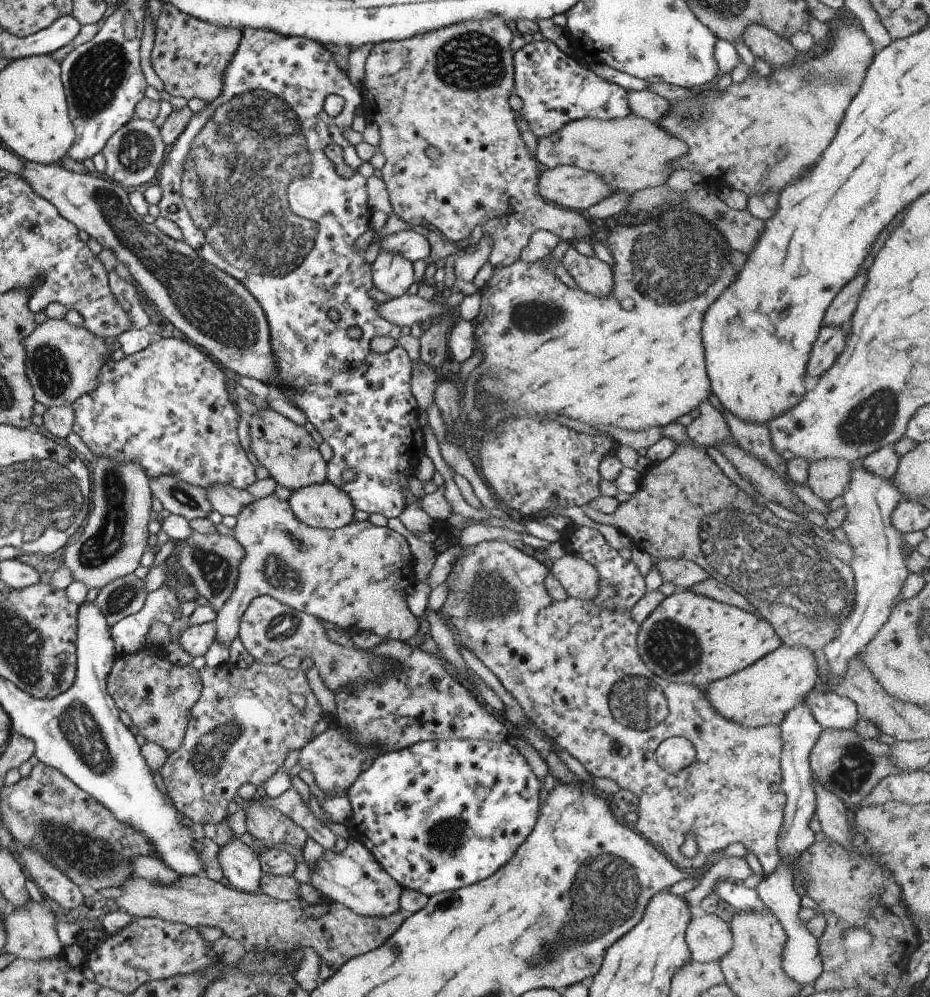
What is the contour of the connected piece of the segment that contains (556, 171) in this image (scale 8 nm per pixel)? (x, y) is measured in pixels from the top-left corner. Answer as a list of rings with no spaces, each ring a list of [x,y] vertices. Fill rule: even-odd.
[[[570,165],[556,166],[539,174],[536,188],[546,202],[581,213],[614,192],[600,174]]]

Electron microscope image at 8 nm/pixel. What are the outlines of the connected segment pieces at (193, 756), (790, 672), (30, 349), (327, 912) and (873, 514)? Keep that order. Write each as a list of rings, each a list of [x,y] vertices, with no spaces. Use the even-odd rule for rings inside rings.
[[[251,660],[248,663],[248,668],[238,668],[238,664],[224,664],[222,668],[212,668],[212,667],[203,667],[199,670],[200,680],[202,680],[202,692],[198,702],[192,706],[190,709],[190,720],[186,728],[186,734],[182,740],[182,744],[178,747],[178,750],[175,750],[173,753],[169,753],[166,764],[159,770],[160,775],[163,778],[164,786],[168,790],[170,798],[174,802],[174,806],[181,812],[182,815],[187,816],[192,820],[194,824],[218,824],[226,818],[228,815],[228,804],[234,800],[234,796],[238,792],[238,789],[243,784],[254,784],[254,786],[263,786],[264,782],[280,768],[283,766],[284,760],[286,760],[286,754],[290,750],[301,749],[307,742],[314,736],[314,726],[318,724],[318,721],[322,719],[322,714],[325,712],[322,711],[322,706],[318,704],[316,696],[312,693],[312,688],[308,684],[308,678],[306,678],[306,671],[301,669],[288,669],[279,664],[266,665],[261,662]],[[290,694],[300,694],[304,696],[306,700],[306,706],[299,710],[292,702],[290,701]]]
[[[780,646],[759,658],[754,664],[720,678],[706,687],[706,698],[714,710],[746,728],[758,728],[766,725],[780,725],[784,717],[796,706],[804,703],[808,692],[818,683],[818,664],[812,650],[804,646]]]
[[[48,319],[37,324],[34,332],[22,340],[22,344],[26,348],[26,376],[32,385],[34,398],[47,407],[70,407],[80,396],[94,392],[98,388],[98,374],[113,352],[104,338],[94,336],[83,325],[69,324],[65,319]]]
[[[204,874],[196,876],[184,876],[178,878],[174,884],[152,884],[142,877],[132,876],[120,886],[120,896],[115,899],[120,910],[128,912],[132,917],[156,917],[168,922],[185,924],[190,928],[198,926],[212,926],[223,931],[223,934],[239,942],[248,950],[270,950],[278,952],[290,952],[301,947],[310,948],[320,958],[319,981],[325,981],[331,977],[348,960],[366,954],[370,950],[382,946],[401,924],[410,916],[408,912],[399,909],[388,916],[358,916],[339,902],[324,900],[320,904],[308,904],[304,898],[294,898],[290,901],[276,900],[259,892],[242,892],[232,886],[224,886],[221,883],[210,880]]]
[[[860,458],[851,463],[850,484],[843,494],[848,514],[841,526],[854,551],[850,568],[854,570],[855,599],[854,610],[847,614],[846,620],[842,620],[838,636],[824,648],[830,672],[828,676],[832,676],[834,682],[840,680],[842,674],[846,674],[848,660],[859,654],[886,624],[894,599],[900,595],[909,575],[904,562],[904,535],[892,526],[892,512],[903,499],[902,492],[890,480],[872,474],[868,468],[862,466],[862,462],[864,460]]]

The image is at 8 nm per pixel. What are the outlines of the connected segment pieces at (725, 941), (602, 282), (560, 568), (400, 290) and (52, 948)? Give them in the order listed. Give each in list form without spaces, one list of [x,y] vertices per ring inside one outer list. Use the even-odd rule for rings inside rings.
[[[715,913],[692,916],[686,928],[691,957],[698,962],[716,962],[732,947],[732,932],[727,922]]]
[[[570,245],[561,260],[576,284],[588,294],[606,298],[614,286],[614,274],[608,263],[596,256],[584,256]]]
[[[567,553],[549,569],[570,597],[593,601],[600,594],[600,574],[588,561]]]
[[[381,250],[371,264],[372,284],[392,299],[402,296],[414,282],[412,263],[400,254]]]
[[[30,898],[24,908],[15,908],[7,918],[2,918],[4,932],[6,932],[6,944],[3,949],[14,954],[16,958],[32,960],[32,962],[48,960],[63,954],[63,944],[57,935],[55,917],[56,914],[48,903],[37,902]]]

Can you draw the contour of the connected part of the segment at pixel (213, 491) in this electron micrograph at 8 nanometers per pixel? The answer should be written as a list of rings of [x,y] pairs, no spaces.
[[[216,484],[206,488],[206,496],[213,510],[222,516],[238,516],[244,506],[257,500],[246,489],[240,490],[228,484]]]

